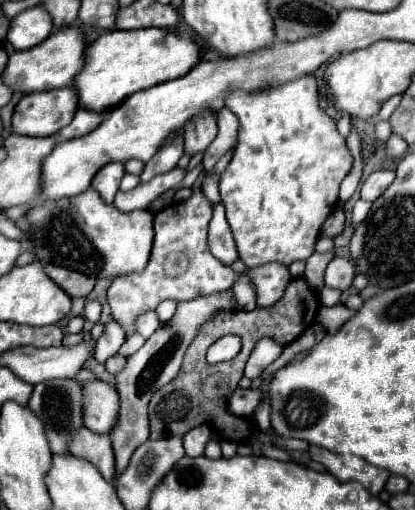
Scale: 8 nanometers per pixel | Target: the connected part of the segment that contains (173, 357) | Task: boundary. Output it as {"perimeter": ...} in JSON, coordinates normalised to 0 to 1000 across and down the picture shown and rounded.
{"perimeter":[[[537,569],[533,576],[508,576],[508,580],[484,580],[470,588],[451,592],[427,592],[422,620],[388,639],[349,675],[335,682],[325,694],[306,702],[301,725],[277,737],[277,761],[287,769],[287,816],[282,827],[267,843],[267,867],[272,867],[272,886],[277,886],[277,922],[282,933],[306,918],[316,890],[359,859],[359,820],[354,820],[354,792],[359,780],[402,749],[412,749],[431,722],[436,706],[446,698],[446,686],[460,678],[465,663],[475,659],[475,647],[508,624],[523,620],[542,608],[566,608],[566,584],[557,569]]]}

